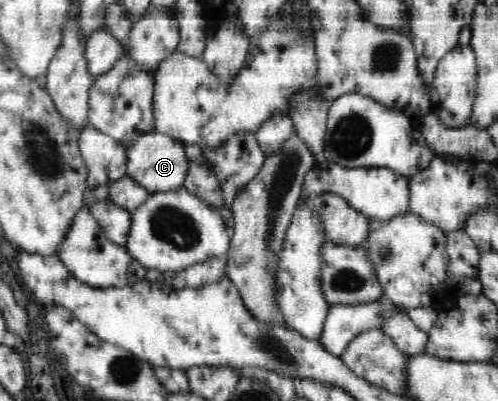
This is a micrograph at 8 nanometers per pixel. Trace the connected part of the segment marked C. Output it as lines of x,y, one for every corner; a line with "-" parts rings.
148,131
126,145
126,174
149,194
174,191
183,186
187,165
185,146
180,141
158,131

